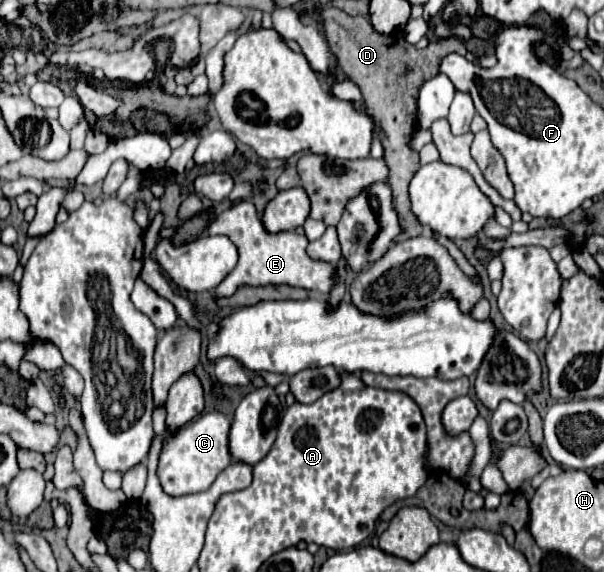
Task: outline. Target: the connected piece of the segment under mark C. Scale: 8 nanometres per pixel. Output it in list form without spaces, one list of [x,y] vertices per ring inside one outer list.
[[[207,413],[197,421],[191,421],[175,435],[165,437],[163,451],[159,457],[159,481],[165,493],[169,495],[185,495],[185,493],[199,493],[209,489],[217,475],[233,463],[233,455],[229,451],[229,429],[231,419],[223,413]]]

